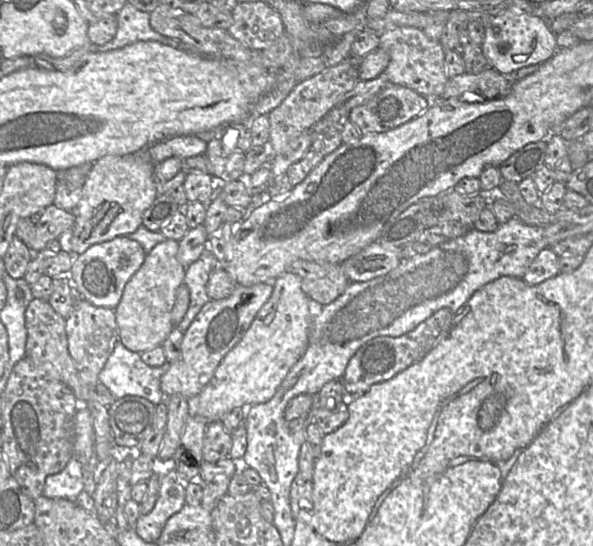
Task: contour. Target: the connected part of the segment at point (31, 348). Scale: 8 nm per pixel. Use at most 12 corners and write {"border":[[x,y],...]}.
{"border":[[48,301],[26,308],[25,357],[50,362],[80,405],[115,401],[88,388],[69,354],[66,321]]}

